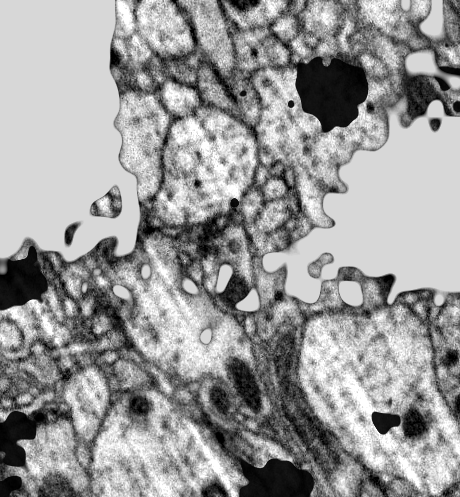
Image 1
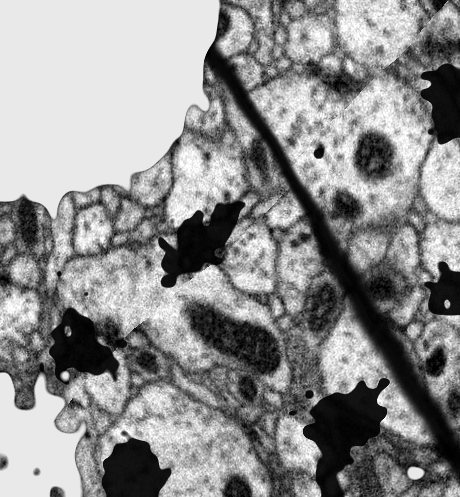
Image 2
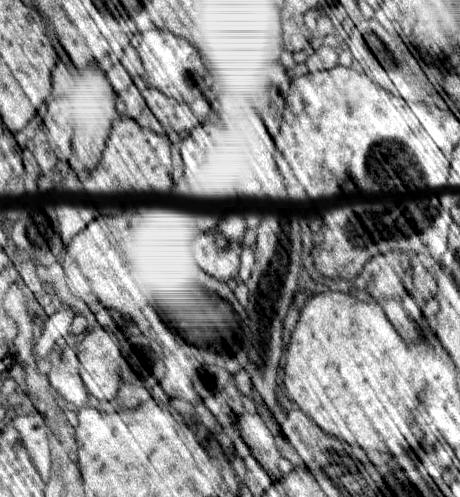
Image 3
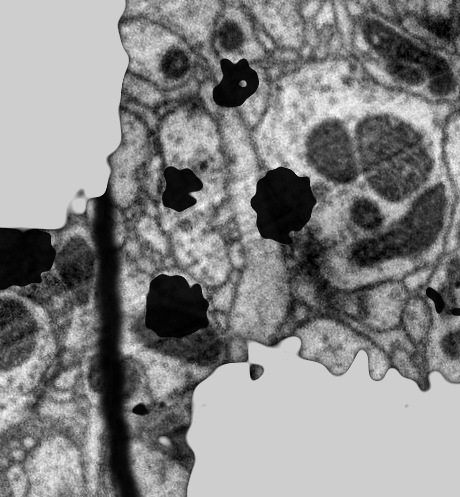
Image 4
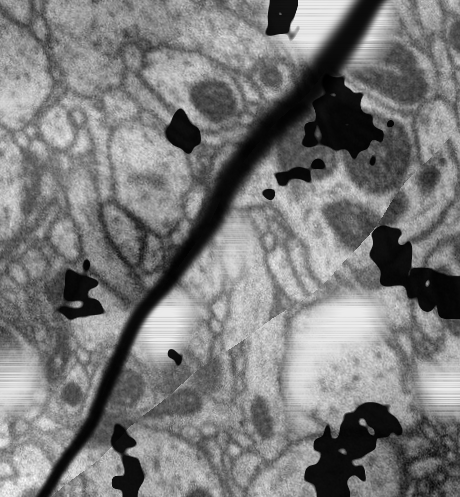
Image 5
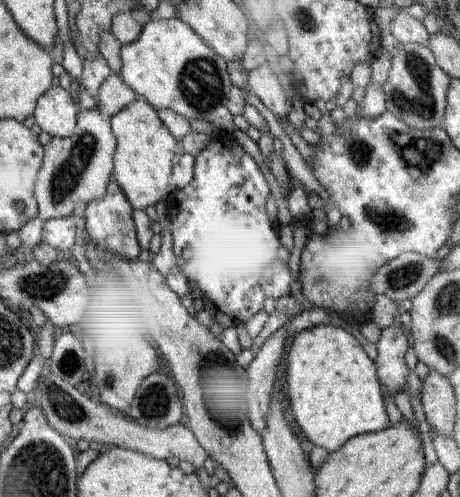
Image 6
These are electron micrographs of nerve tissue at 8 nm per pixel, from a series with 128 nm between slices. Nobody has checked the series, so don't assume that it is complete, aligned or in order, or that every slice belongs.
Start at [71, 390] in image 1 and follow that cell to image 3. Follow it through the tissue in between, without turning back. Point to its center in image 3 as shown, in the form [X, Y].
[100, 353]

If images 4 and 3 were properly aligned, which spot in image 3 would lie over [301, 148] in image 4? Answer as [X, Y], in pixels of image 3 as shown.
[321, 171]

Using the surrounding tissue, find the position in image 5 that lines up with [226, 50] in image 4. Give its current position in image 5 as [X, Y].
[266, 82]

